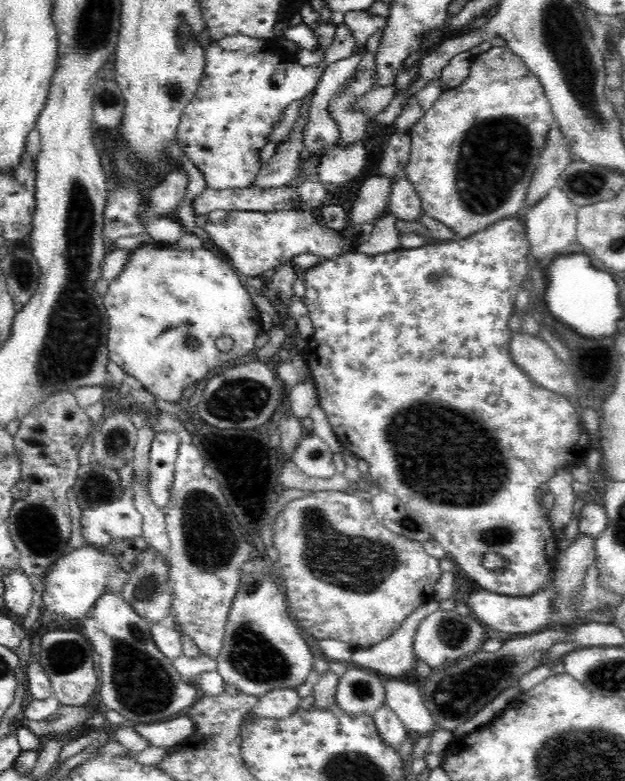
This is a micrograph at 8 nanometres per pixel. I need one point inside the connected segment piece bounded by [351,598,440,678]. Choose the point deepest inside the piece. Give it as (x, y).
(395, 655)

